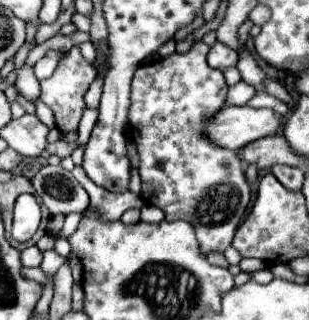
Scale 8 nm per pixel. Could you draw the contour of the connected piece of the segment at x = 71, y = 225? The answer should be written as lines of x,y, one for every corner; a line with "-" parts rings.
71,213
67,215
61,231
61,237
68,239
77,229
80,220
81,214

